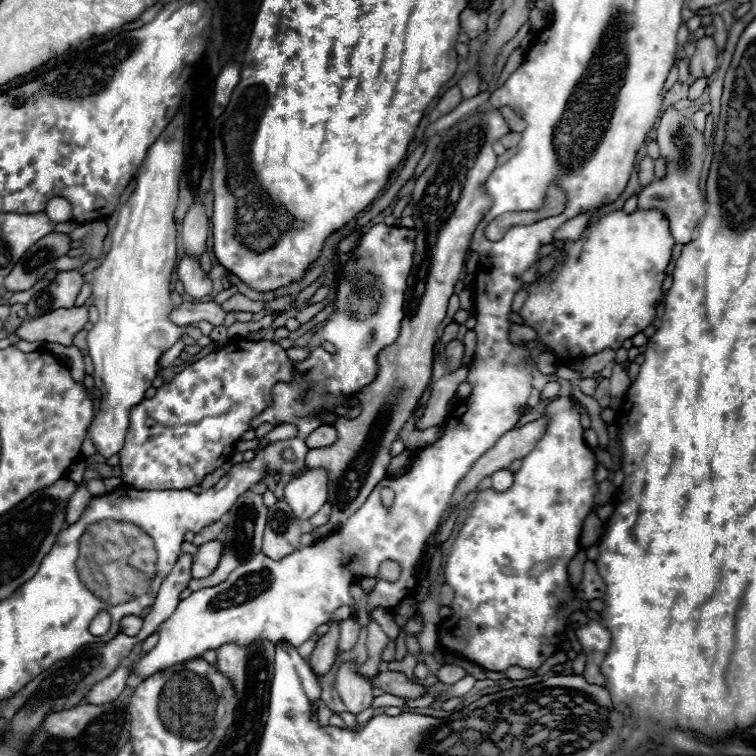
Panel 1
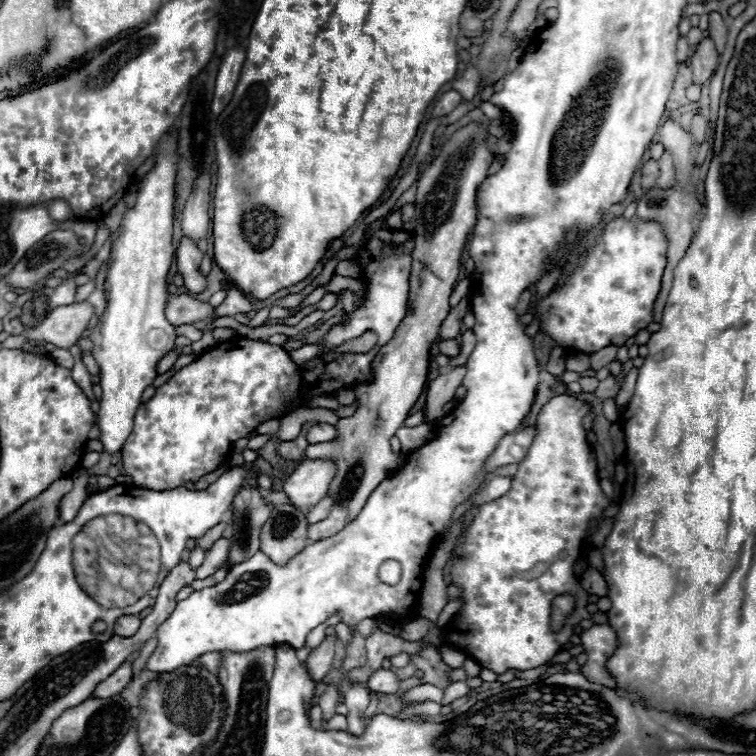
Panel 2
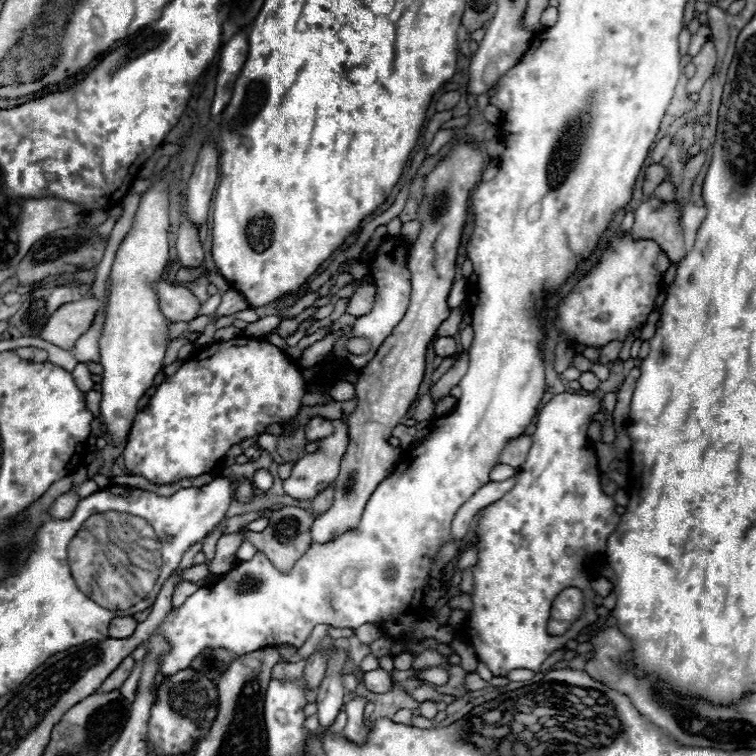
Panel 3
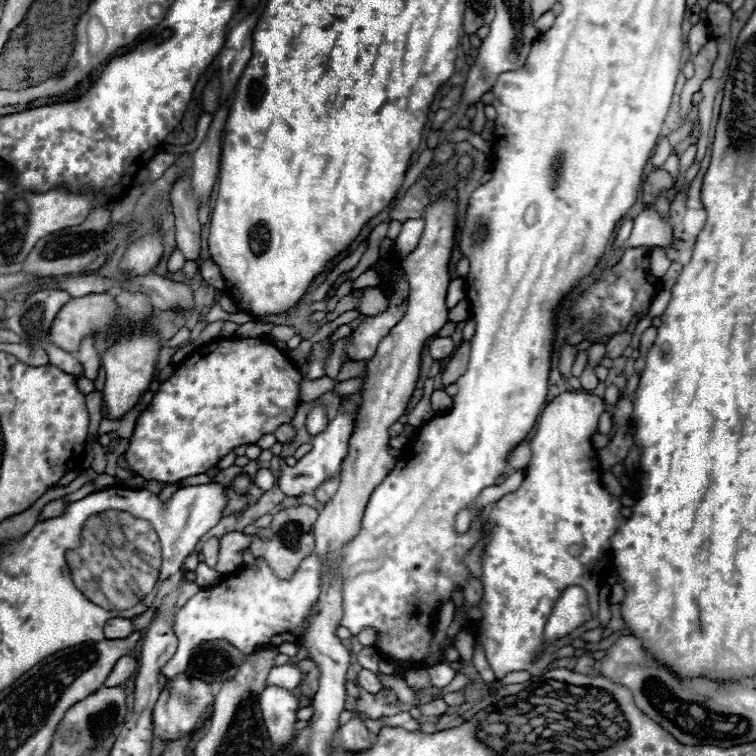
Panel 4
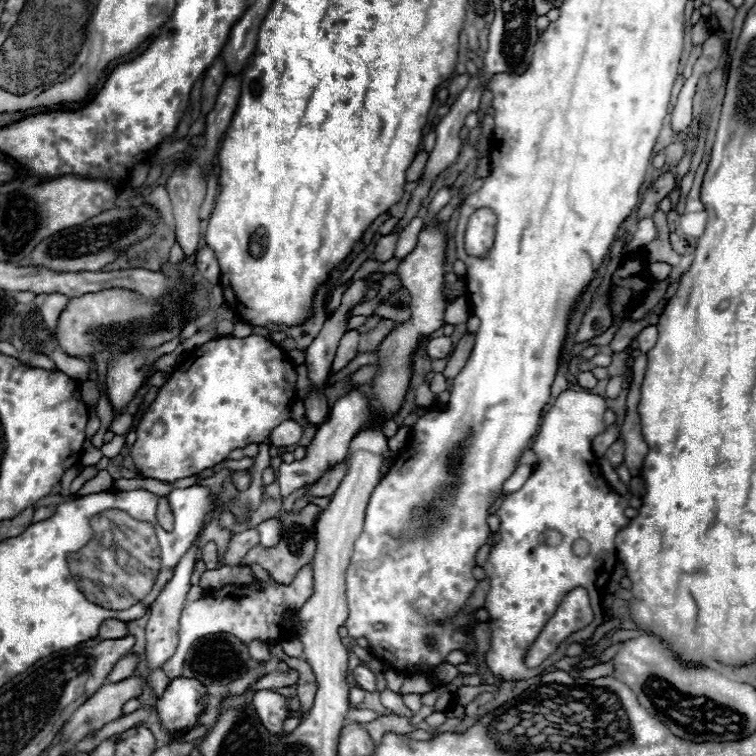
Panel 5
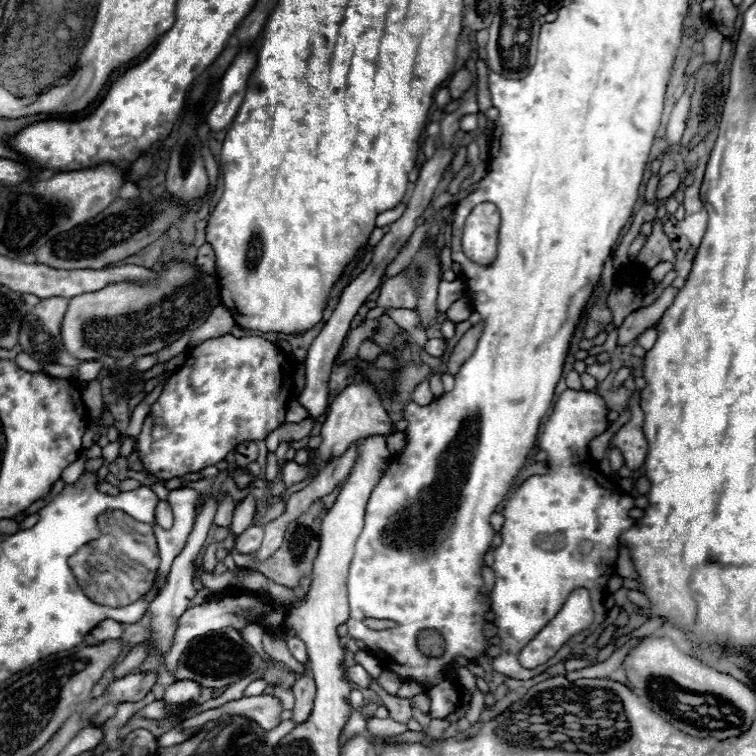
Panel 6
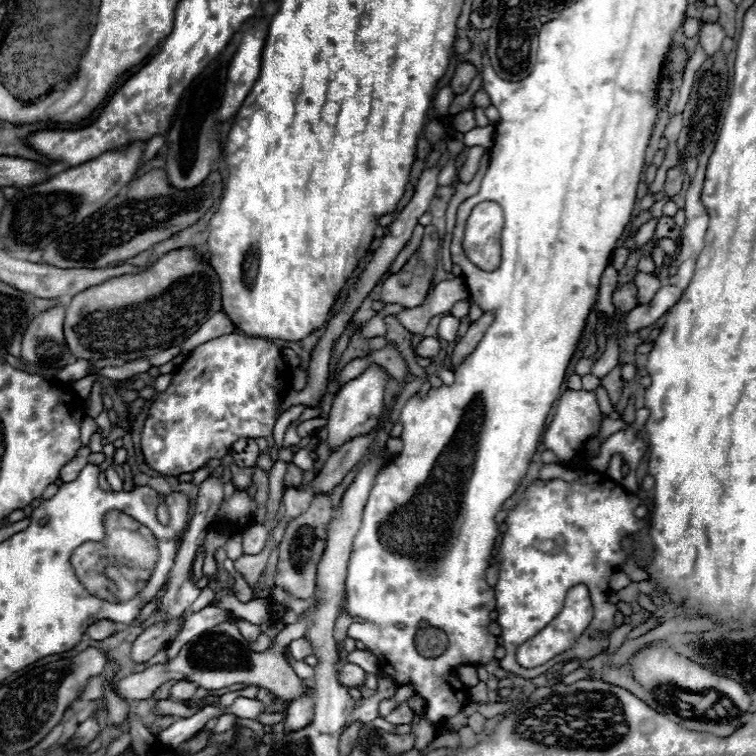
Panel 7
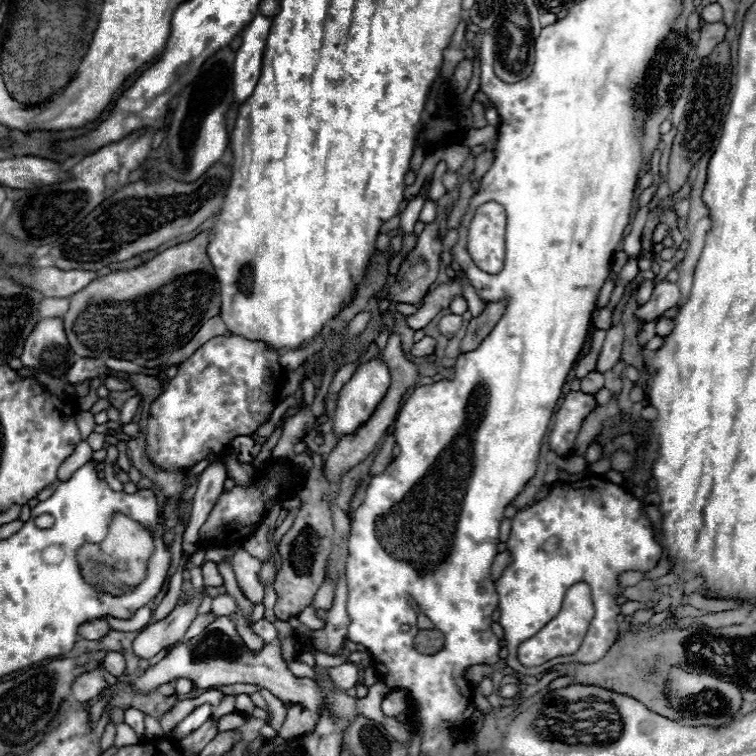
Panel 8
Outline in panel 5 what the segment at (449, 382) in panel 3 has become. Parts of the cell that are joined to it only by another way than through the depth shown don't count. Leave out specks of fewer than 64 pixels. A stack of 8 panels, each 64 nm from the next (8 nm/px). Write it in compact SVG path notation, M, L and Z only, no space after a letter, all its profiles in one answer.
M466 334L466 336L456 344L454 352L452 352L450 358L448 358L448 364L446 364L444 372L442 372L446 380L454 380L454 378L462 372L468 356L470 356L470 352L472 352L472 348L474 348L474 336L472 336L472 334Z

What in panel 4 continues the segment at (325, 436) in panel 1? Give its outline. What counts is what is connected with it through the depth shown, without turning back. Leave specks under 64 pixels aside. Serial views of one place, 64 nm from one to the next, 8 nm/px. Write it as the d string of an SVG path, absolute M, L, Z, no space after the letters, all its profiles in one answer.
M316 406L310 414L308 414L308 420L306 420L306 428L308 428L308 434L310 436L316 436L320 432L324 432L328 426L328 418L326 418L326 412L322 406Z

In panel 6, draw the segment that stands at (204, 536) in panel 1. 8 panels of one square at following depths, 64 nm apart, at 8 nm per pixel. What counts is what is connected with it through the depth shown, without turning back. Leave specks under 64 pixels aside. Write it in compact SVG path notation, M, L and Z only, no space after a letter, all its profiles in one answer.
M208 544L208 546L204 548L202 566L204 566L204 570L206 570L206 572L212 572L212 570L216 568L216 564L218 564L218 560L216 560L216 550L218 550L218 546L216 546L216 544Z

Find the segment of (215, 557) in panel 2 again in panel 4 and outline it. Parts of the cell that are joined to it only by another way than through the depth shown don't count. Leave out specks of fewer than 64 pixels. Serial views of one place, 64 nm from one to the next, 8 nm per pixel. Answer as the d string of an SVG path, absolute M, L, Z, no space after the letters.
M230 532L222 536L220 548L218 548L218 562L216 562L216 572L234 572L238 570L244 560L242 560L242 550L250 546L250 536L244 532Z

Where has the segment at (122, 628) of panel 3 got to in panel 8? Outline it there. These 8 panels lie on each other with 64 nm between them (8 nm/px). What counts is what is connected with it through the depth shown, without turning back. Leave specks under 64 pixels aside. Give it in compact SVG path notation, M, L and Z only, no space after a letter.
M104 618L86 622L86 624L82 624L82 626L78 628L80 638L86 638L86 640L100 640L100 638L104 638L108 632L110 632L110 624L108 624L108 620L104 620Z

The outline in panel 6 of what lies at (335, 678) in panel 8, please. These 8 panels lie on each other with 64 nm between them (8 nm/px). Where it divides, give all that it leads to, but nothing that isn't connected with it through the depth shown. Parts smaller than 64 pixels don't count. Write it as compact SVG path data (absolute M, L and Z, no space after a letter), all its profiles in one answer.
M356 664L356 666L352 666L352 668L348 668L346 670L346 676L348 676L348 680L350 682L354 682L356 686L362 686L362 688L370 688L370 682L372 682L372 676L360 666L360 664Z

